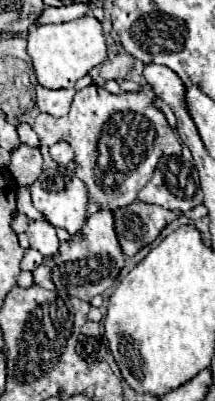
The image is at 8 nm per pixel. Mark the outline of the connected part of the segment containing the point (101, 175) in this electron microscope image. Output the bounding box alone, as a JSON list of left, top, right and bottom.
[33,83,181,215]

